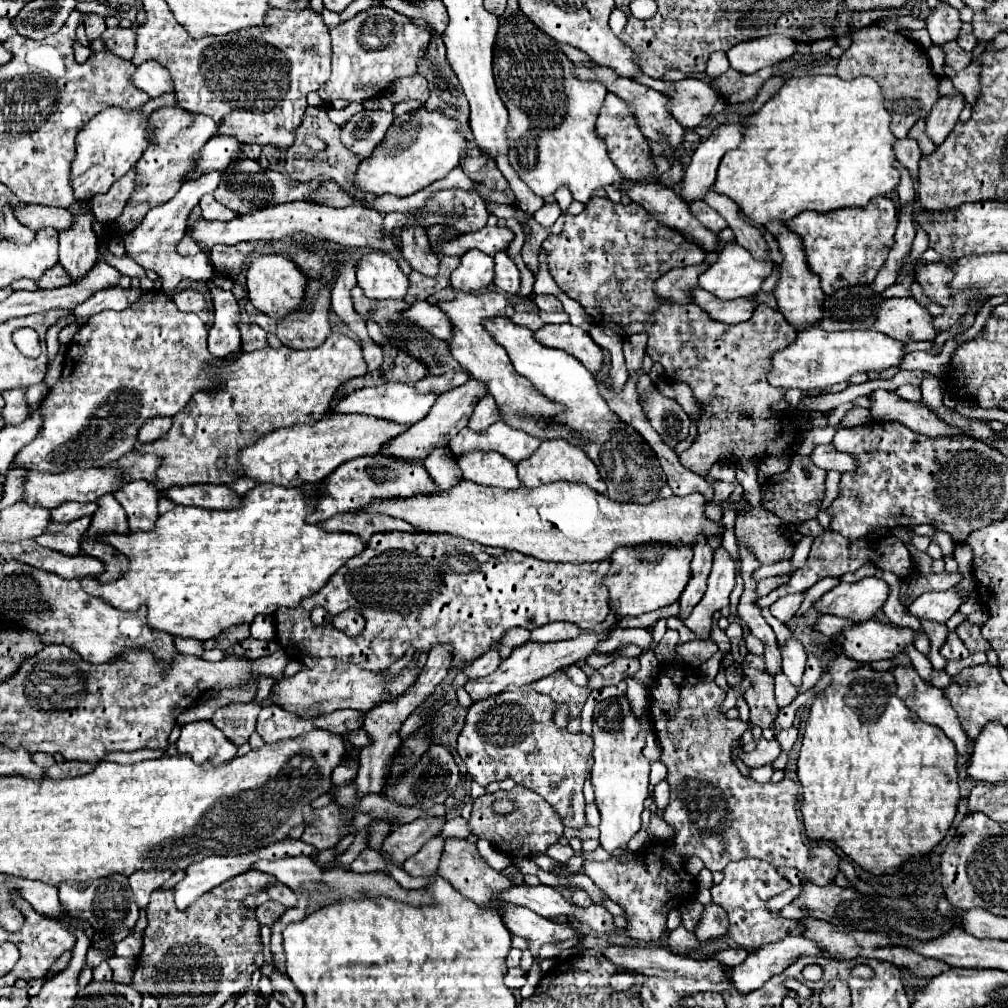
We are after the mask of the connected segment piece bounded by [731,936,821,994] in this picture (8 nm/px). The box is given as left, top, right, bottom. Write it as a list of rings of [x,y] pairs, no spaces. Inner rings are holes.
[[[789,936],[749,952],[745,964],[733,968],[731,980],[735,990],[739,994],[751,994],[753,990],[759,990],[771,976],[781,974],[801,956],[821,956],[821,948],[803,936]]]

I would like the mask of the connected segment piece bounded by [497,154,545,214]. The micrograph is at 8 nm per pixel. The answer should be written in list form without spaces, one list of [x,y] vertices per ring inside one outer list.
[[[501,154],[501,158],[497,158],[497,168],[503,172],[503,176],[507,178],[511,190],[515,192],[515,198],[517,198],[517,206],[527,212],[527,214],[535,214],[545,202],[541,196],[533,194],[533,190],[529,190],[529,186],[525,186],[521,182],[521,178],[515,174],[515,170],[511,168],[511,164],[507,162],[507,156]]]

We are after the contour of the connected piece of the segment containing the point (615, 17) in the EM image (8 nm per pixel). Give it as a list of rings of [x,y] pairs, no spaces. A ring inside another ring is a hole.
[[[613,10],[611,12],[611,20],[609,20],[609,26],[611,26],[611,30],[615,32],[615,34],[619,34],[623,28],[625,28],[625,14],[621,12],[621,10]]]

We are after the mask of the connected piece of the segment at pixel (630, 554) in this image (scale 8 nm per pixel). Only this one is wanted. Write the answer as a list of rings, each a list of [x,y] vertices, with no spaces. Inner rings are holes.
[[[621,546],[611,554],[611,568],[603,578],[609,588],[609,606],[619,616],[639,616],[679,600],[691,574],[691,548],[681,546]]]

